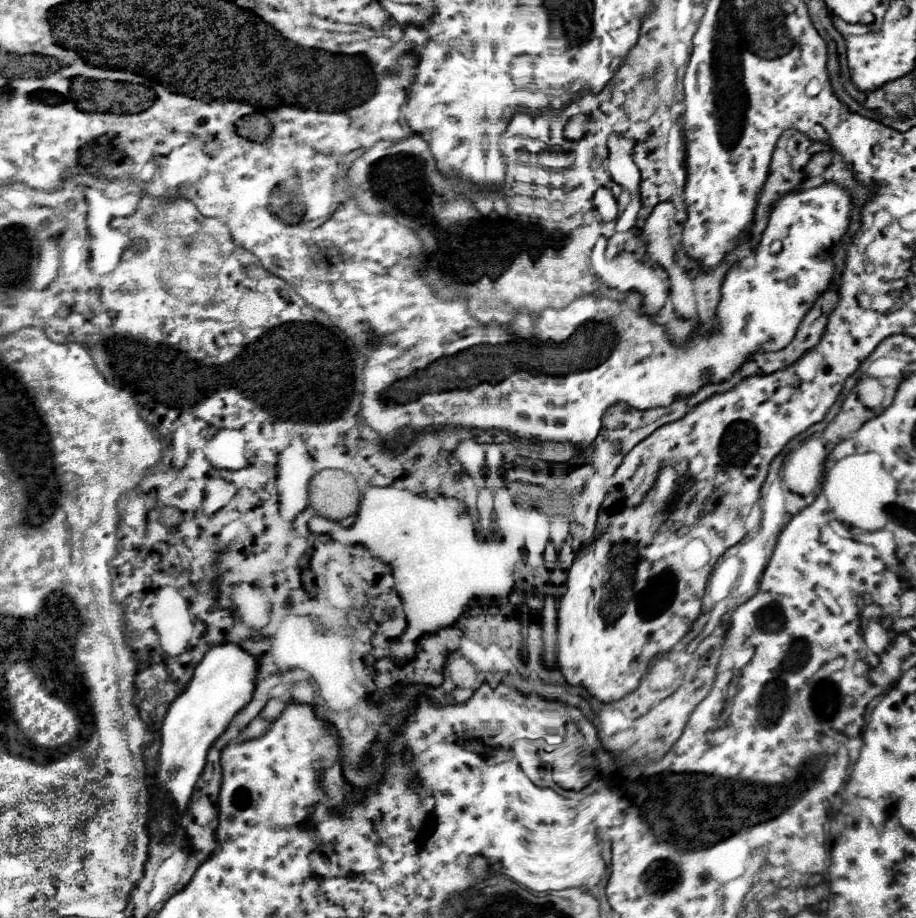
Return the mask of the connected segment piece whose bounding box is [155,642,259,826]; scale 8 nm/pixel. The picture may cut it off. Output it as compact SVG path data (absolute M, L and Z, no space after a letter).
M235 642L213 646L197 664L187 688L169 704L161 724L161 748L155 776L163 796L177 808L173 818L177 826L185 816L195 782L205 768L207 750L225 732L233 716L251 700L257 666L255 656L241 650Z

